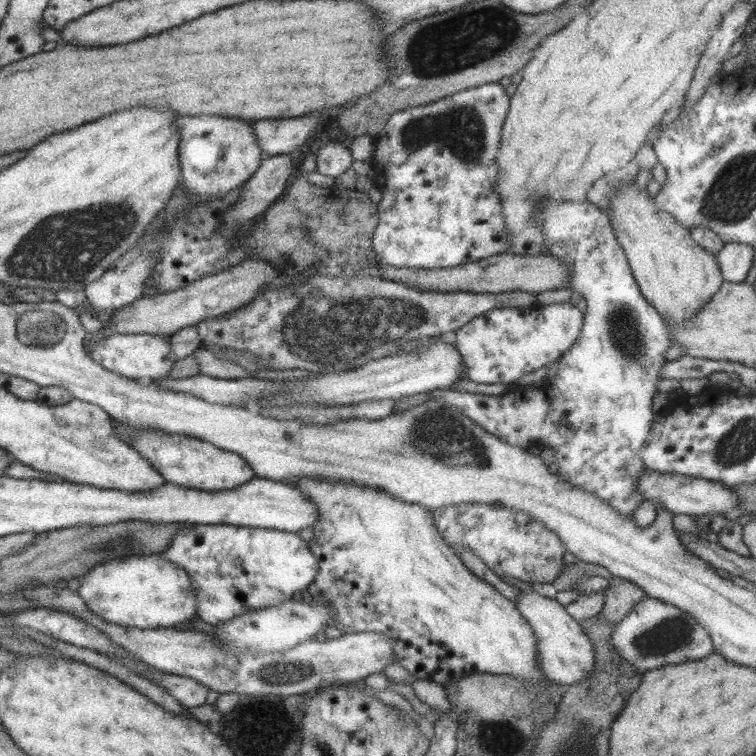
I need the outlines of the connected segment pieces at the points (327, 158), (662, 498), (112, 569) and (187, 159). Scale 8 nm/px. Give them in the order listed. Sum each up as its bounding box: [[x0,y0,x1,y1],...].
[[315,135,353,178],[637,470,737,517],[76,554,197,630],[177,115,263,202]]

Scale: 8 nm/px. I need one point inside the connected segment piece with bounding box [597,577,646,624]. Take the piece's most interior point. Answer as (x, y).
(620, 596)

